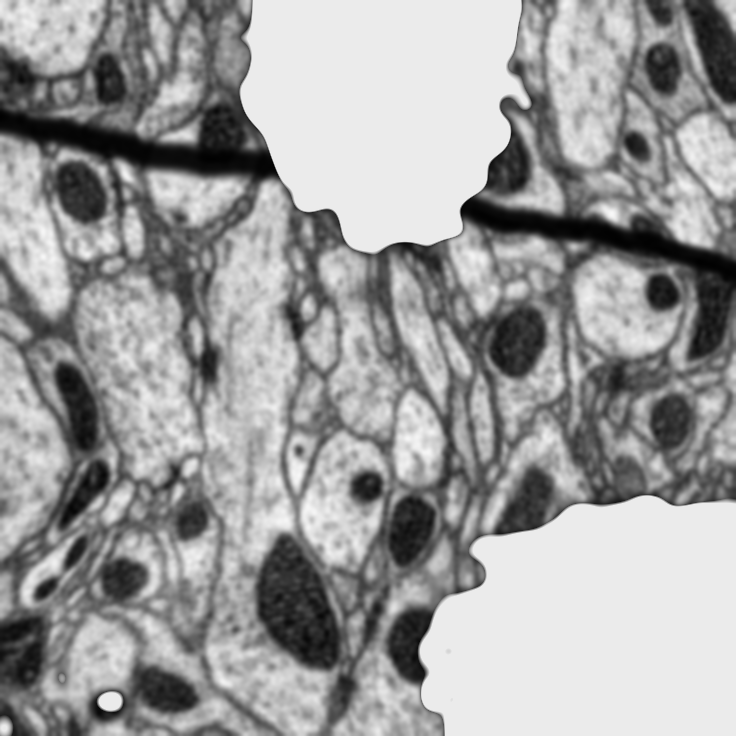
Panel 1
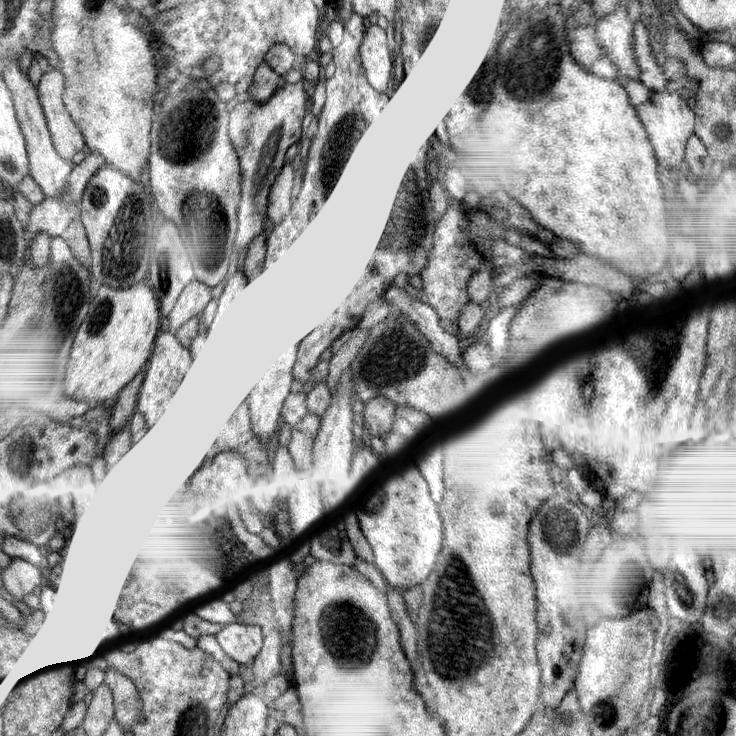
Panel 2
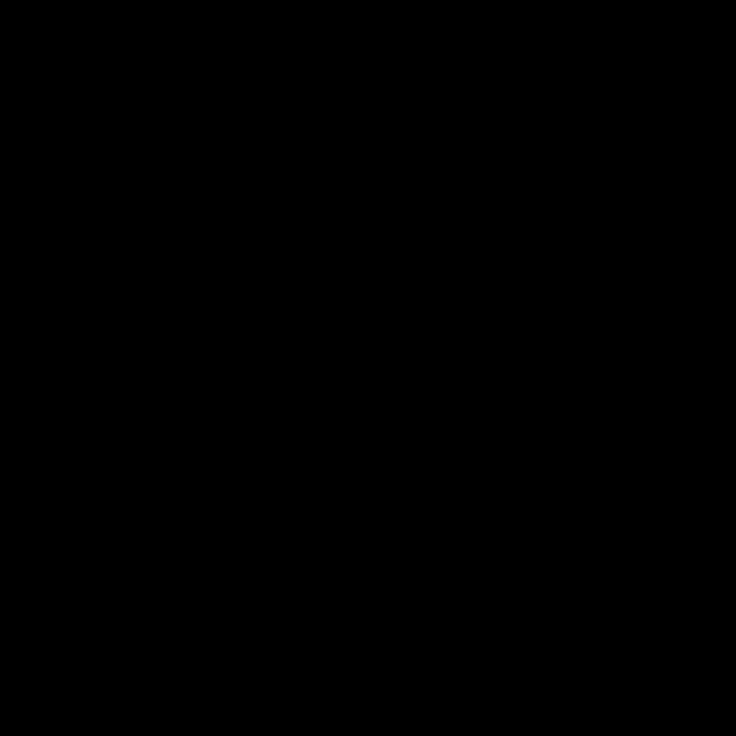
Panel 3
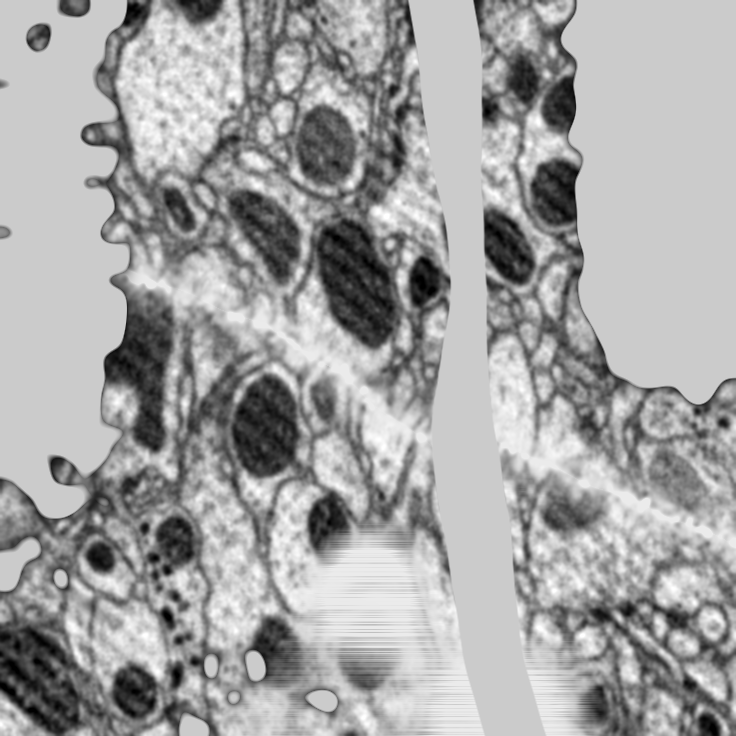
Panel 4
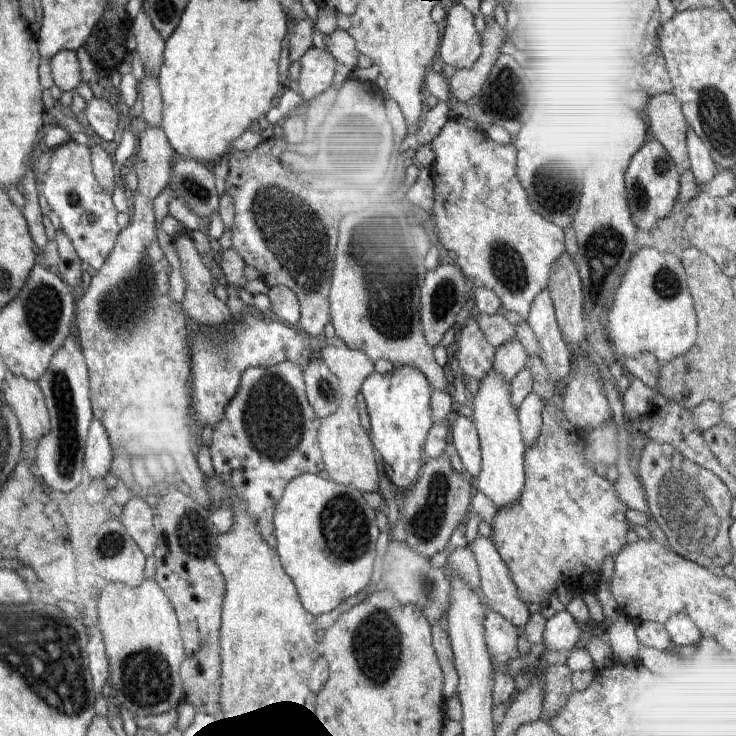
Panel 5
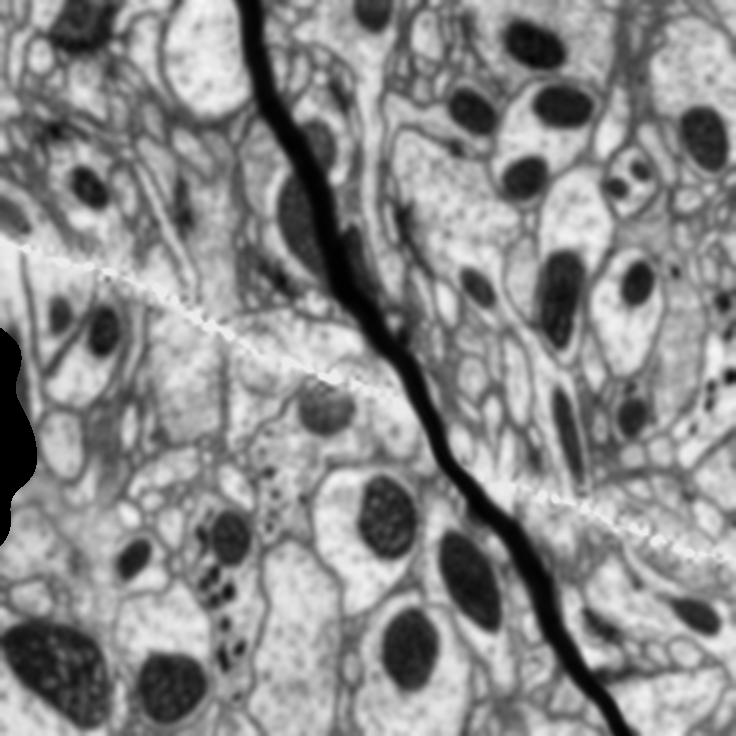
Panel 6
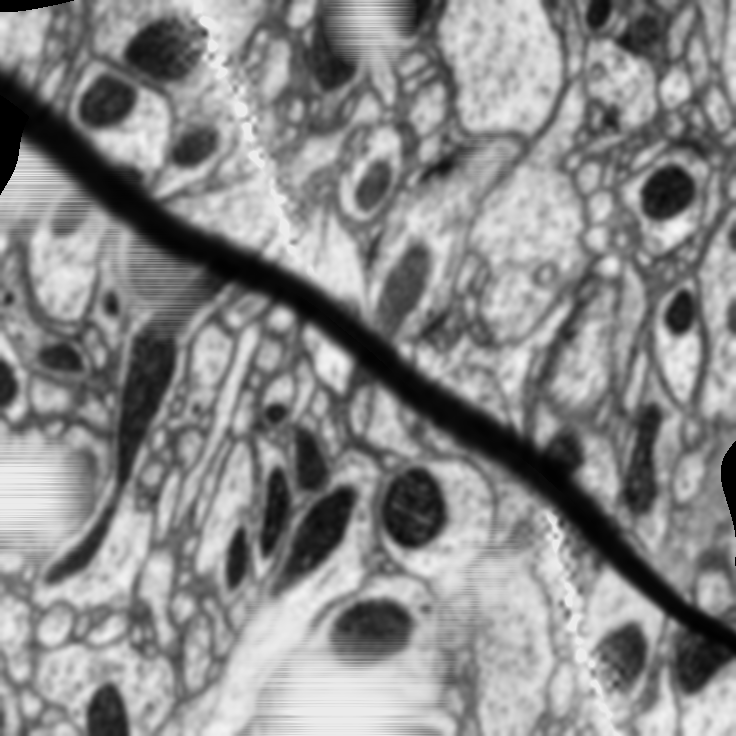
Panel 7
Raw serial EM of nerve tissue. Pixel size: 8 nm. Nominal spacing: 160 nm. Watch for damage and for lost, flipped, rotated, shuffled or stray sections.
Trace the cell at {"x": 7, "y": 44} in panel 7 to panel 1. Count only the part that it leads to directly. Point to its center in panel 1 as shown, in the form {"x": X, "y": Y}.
{"x": 708, "y": 148}

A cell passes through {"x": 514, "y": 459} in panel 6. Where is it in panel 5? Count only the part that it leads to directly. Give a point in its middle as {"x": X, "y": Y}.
{"x": 530, "y": 411}

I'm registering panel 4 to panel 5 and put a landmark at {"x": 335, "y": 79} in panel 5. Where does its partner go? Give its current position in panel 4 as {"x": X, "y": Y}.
{"x": 302, "y": 77}

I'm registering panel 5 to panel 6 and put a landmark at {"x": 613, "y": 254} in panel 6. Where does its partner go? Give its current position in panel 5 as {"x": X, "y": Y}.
{"x": 642, "y": 247}

